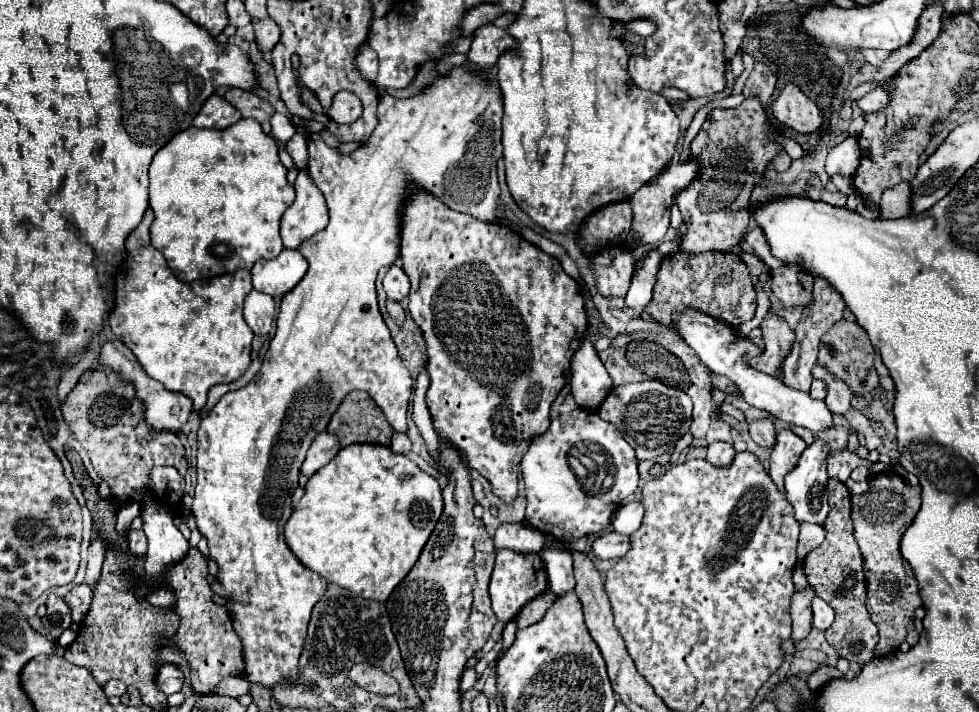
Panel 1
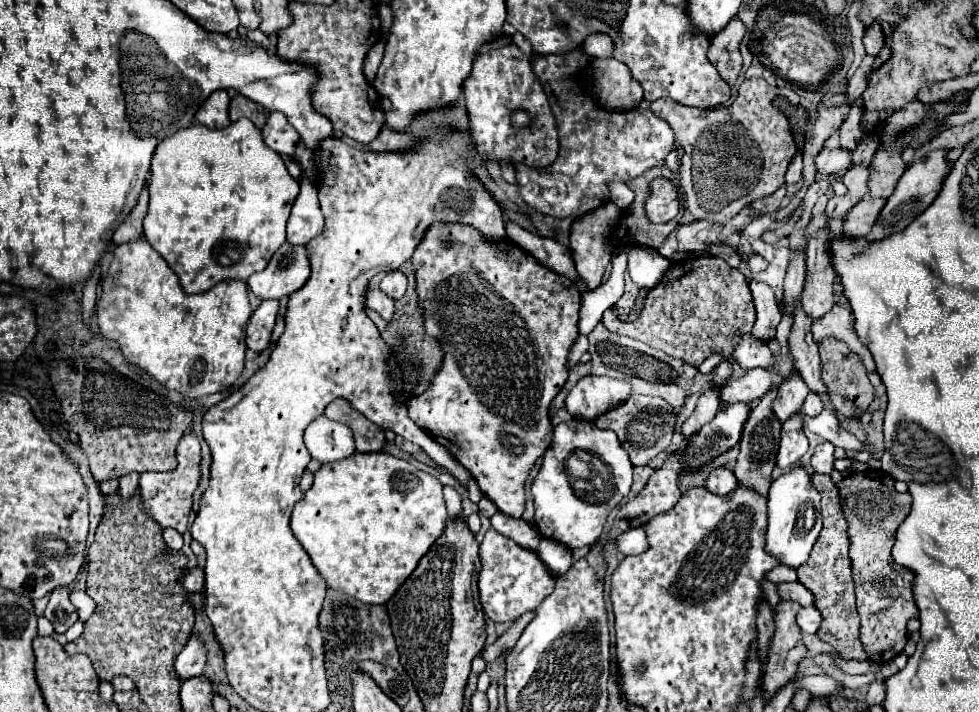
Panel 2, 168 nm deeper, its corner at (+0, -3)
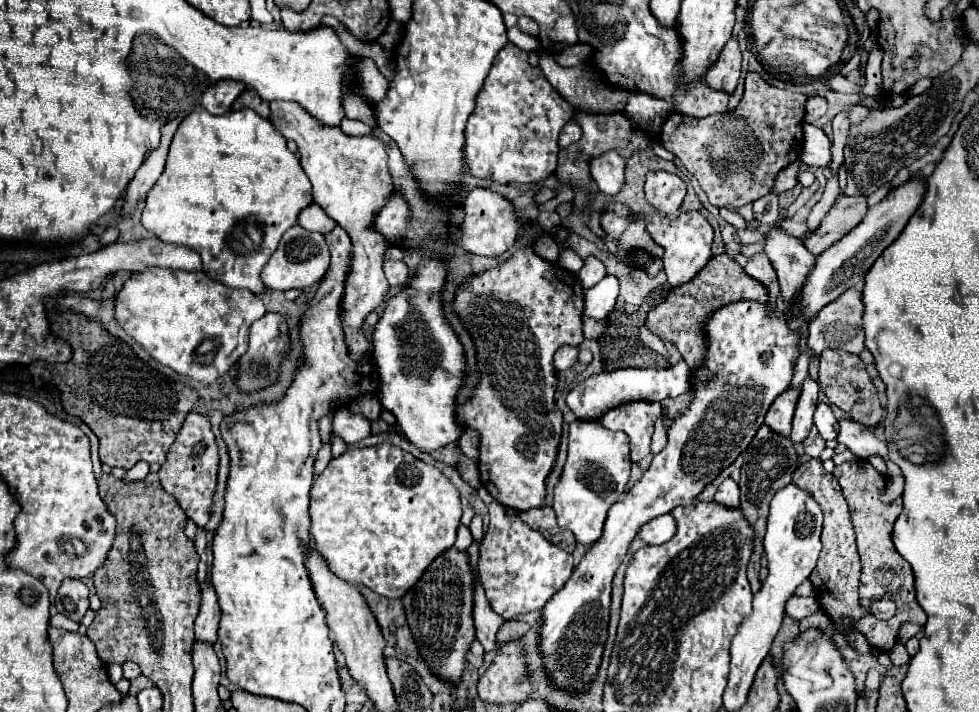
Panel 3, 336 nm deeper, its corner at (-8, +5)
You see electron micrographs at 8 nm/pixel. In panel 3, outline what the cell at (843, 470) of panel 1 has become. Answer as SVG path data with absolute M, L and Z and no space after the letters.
M818 404L816 414L814 414L814 426L818 428L818 434L824 440L836 440L838 430L840 430L838 420L836 420L836 416L828 404Z

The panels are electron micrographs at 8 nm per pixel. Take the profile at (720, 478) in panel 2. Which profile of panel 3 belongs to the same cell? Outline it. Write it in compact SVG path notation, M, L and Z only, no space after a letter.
M726 478L718 492L714 494L714 502L720 504L720 506L726 506L726 508L738 508L740 506L740 488L738 484L732 480L732 478Z

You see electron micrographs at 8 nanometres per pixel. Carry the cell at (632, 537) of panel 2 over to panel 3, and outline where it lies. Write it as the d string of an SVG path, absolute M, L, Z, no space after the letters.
M666 514L666 516L658 516L654 520L650 520L646 526L642 526L642 530L638 532L638 536L646 542L646 544L664 544L668 542L672 536L676 534L676 520Z

